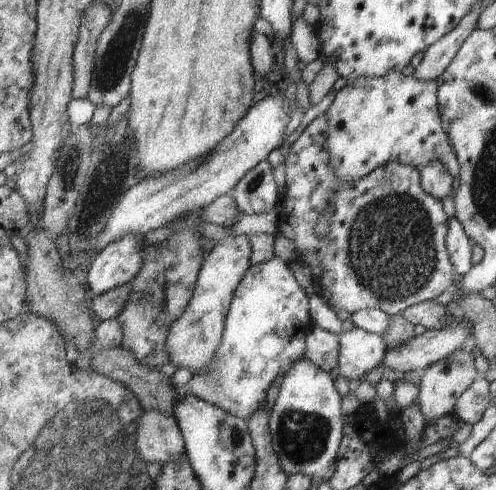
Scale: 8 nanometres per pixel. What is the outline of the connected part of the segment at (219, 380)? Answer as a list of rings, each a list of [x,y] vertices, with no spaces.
[[[273,257],[261,264],[250,265],[243,275],[234,298],[231,299],[226,312],[225,330],[218,354],[207,372],[195,372],[189,380],[188,390],[199,400],[209,402],[211,406],[221,408],[235,418],[249,418],[261,408],[265,401],[265,392],[279,374],[287,372],[291,364],[303,360],[303,338],[310,331],[310,318],[307,310],[307,296],[297,284],[289,270],[288,263],[281,258]]]

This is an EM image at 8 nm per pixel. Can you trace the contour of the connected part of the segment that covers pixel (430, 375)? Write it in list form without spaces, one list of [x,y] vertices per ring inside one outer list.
[[[459,348],[453,354],[449,354],[447,358],[443,358],[443,360],[424,369],[417,384],[419,394],[416,400],[420,412],[423,414],[424,422],[431,422],[433,418],[451,412],[459,395],[463,394],[473,384],[473,381],[478,377],[477,371],[473,367],[473,359],[473,352],[466,352]]]

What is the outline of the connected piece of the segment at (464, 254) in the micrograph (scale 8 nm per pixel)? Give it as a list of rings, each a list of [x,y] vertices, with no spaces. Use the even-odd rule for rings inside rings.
[[[453,216],[447,222],[445,248],[449,262],[457,274],[467,274],[472,267],[469,261],[471,244],[461,224]]]

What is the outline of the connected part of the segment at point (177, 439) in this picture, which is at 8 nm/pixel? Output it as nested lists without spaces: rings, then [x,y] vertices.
[[[144,410],[137,428],[141,461],[169,464],[187,456],[186,440],[175,416],[161,410]]]

